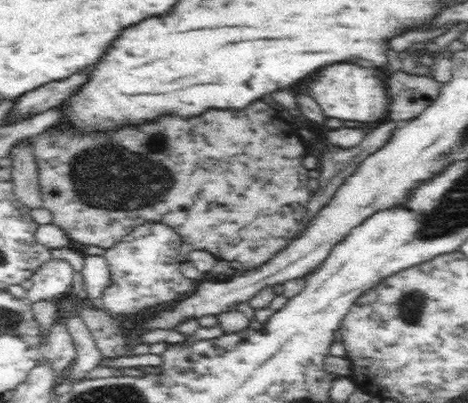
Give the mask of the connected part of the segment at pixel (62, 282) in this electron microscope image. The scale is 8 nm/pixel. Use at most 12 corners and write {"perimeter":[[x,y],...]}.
{"perimeter":[[66,261],[44,263],[30,276],[25,298],[58,300],[71,291],[74,269]]}

